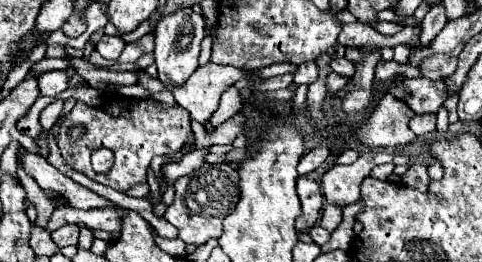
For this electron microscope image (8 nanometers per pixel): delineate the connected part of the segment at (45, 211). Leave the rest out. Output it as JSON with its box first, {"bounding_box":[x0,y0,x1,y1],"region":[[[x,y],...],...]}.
{"bounding_box":[17,163,55,227],"region":[[[17,163],[17,177],[21,179],[21,183],[23,183],[25,191],[27,191],[27,203],[33,205],[33,207],[37,209],[37,213],[39,213],[35,225],[45,227],[45,225],[47,225],[47,219],[51,217],[51,213],[53,213],[55,207],[51,205],[51,201],[49,201],[49,197],[43,193],[43,189],[37,187],[37,181],[31,181],[29,173],[23,171],[21,163]]]}

